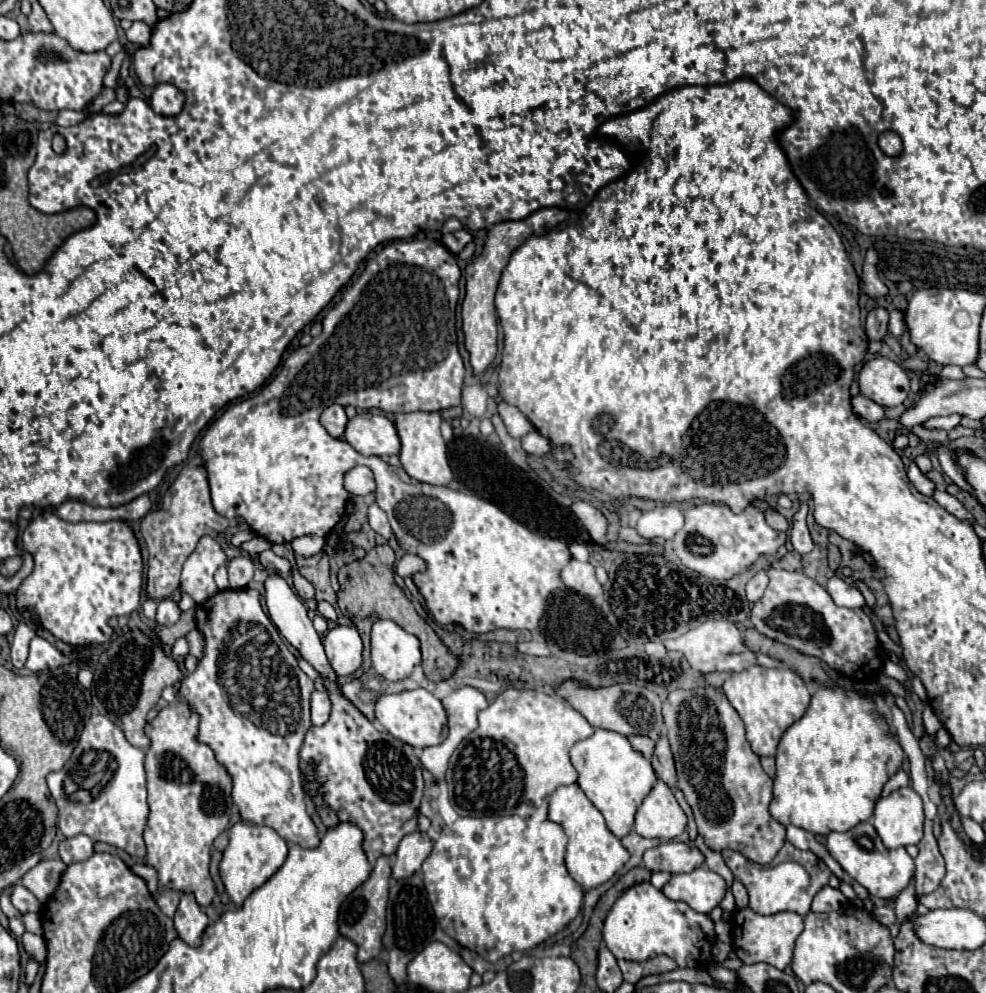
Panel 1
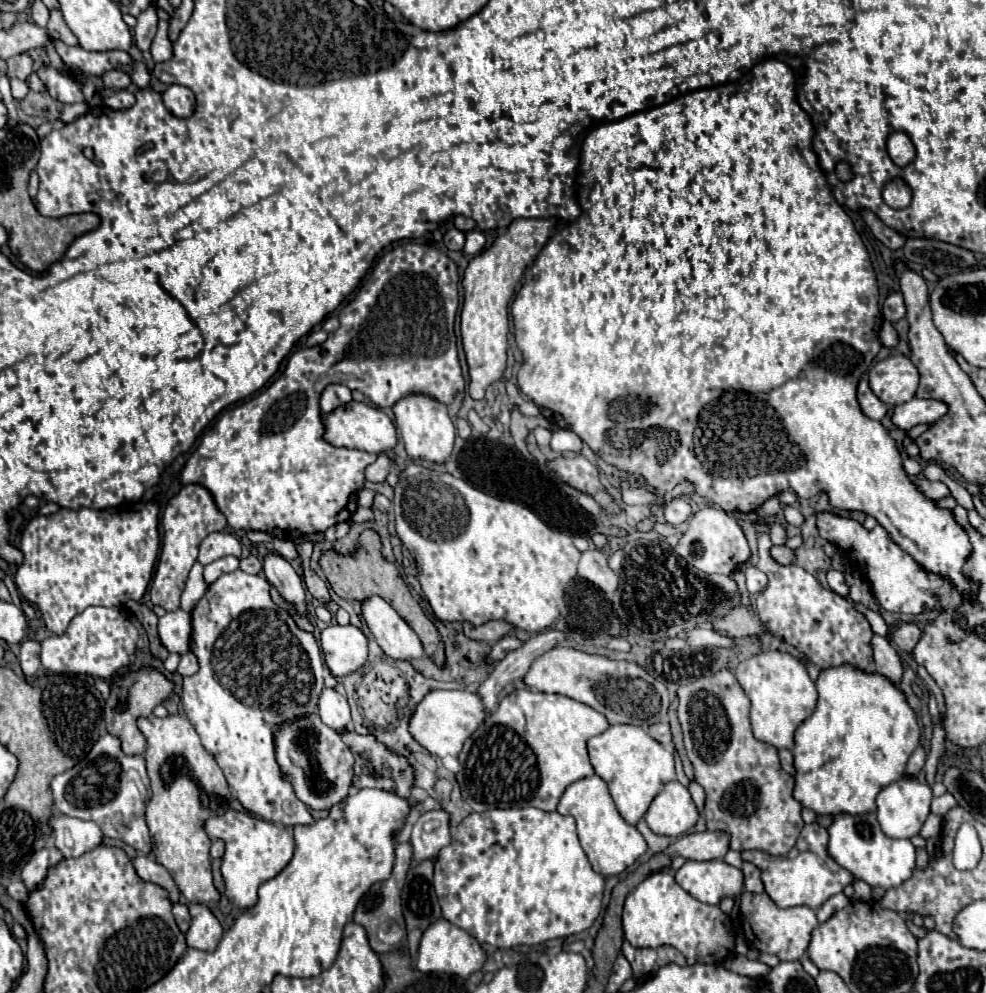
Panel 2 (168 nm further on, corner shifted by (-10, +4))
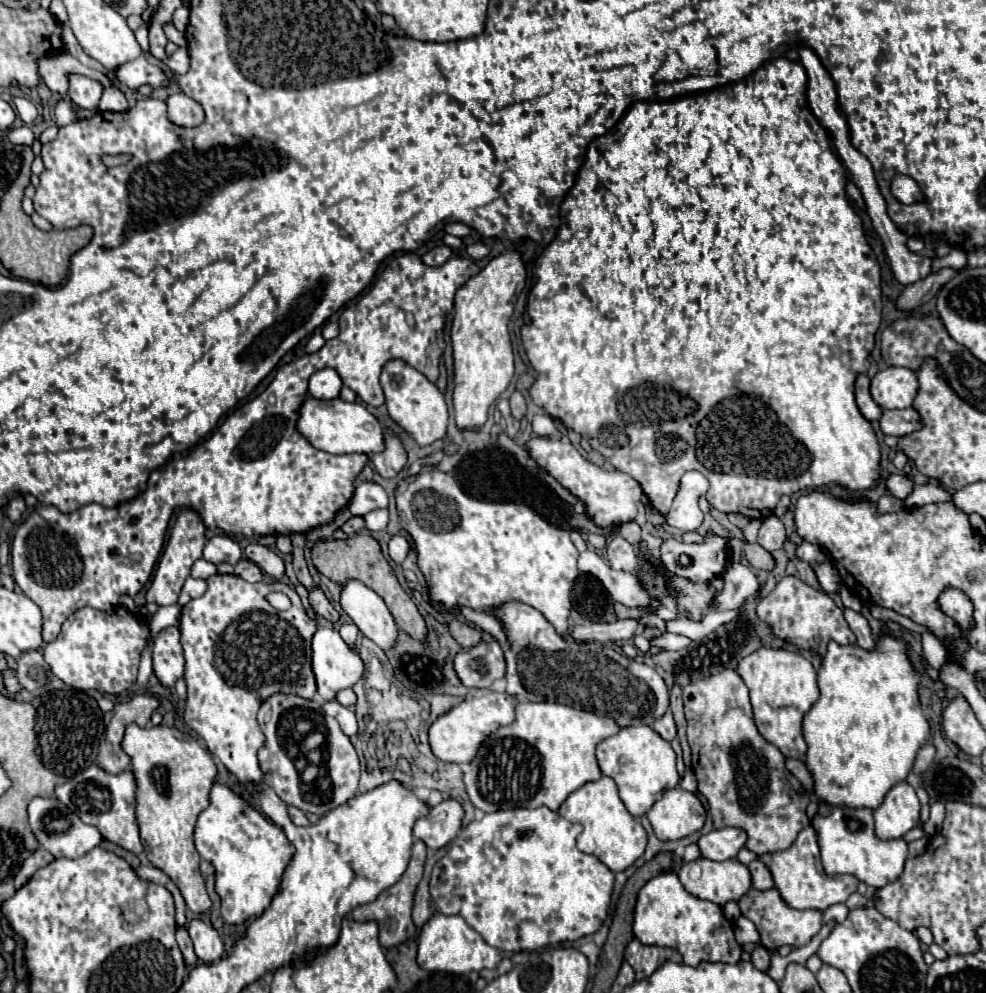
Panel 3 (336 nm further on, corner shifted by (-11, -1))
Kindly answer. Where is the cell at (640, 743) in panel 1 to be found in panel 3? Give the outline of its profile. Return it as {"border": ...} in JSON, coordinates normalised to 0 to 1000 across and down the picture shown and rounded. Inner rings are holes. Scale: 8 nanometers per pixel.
{"border":[[[680,716],[673,718],[673,722],[665,724],[661,732],[663,732],[663,736],[669,738],[669,742],[673,742],[675,746],[682,746],[682,744],[686,742],[686,728],[684,728],[684,722],[682,722]]]}

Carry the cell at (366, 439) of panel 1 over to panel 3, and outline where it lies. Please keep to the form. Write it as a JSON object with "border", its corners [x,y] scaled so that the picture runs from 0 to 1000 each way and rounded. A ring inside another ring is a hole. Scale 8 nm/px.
{"border":[[[312,398],[304,408],[304,420],[300,432],[320,452],[341,456],[341,458],[347,456],[379,458],[389,452],[389,438],[387,438],[385,424],[377,416],[373,416],[373,412],[365,406],[353,406],[347,402],[325,404]]]}

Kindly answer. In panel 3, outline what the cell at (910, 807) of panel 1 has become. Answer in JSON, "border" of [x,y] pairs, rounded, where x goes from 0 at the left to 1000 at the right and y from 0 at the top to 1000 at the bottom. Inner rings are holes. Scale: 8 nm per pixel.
{"border":[[[919,787],[909,789],[897,803],[895,811],[884,817],[888,843],[911,845],[919,837],[933,831],[933,807]]]}

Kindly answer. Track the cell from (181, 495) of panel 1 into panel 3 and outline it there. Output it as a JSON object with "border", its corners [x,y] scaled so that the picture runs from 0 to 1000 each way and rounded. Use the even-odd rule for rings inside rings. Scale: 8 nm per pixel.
{"border":[[[185,513],[174,535],[172,535],[172,543],[170,543],[170,549],[162,561],[162,567],[158,571],[158,577],[156,577],[156,583],[148,595],[148,605],[152,607],[158,607],[158,609],[174,609],[178,607],[181,599],[183,599],[183,593],[189,585],[189,581],[193,579],[193,573],[197,569],[197,565],[201,565],[205,561],[205,553],[207,553],[207,547],[209,547],[209,541],[207,541],[207,527],[205,523],[195,515],[195,513]]]}

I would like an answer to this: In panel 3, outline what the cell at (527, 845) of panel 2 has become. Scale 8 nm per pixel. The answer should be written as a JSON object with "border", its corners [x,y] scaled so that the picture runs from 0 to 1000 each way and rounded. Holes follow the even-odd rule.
{"border":[[[556,813],[495,819],[487,827],[471,833],[456,849],[454,859],[440,871],[436,901],[444,917],[471,923],[495,952],[513,960],[544,958],[600,942],[617,923],[623,879],[606,863],[594,861],[584,853],[588,839],[590,833],[586,829],[574,827]]]}

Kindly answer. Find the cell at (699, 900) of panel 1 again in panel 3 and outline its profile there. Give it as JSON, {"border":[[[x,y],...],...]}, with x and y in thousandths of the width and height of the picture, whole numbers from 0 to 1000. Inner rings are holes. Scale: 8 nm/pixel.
{"border":[[[708,863],[700,869],[694,869],[688,877],[688,883],[698,899],[728,911],[748,907],[763,893],[761,877],[748,865],[728,869]]]}

